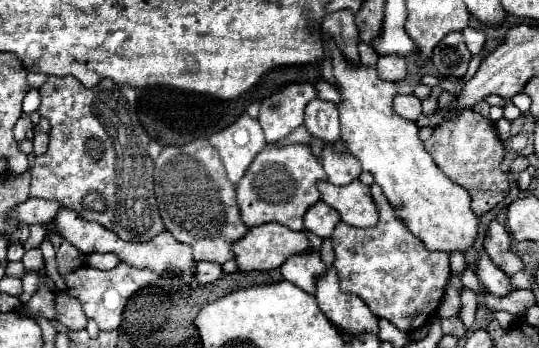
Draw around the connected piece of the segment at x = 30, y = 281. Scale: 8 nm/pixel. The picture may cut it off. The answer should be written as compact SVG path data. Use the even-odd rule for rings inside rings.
M26 271L24 277L22 277L22 283L24 283L24 293L20 295L20 301L26 303L40 287L40 275L46 275L46 271Z

